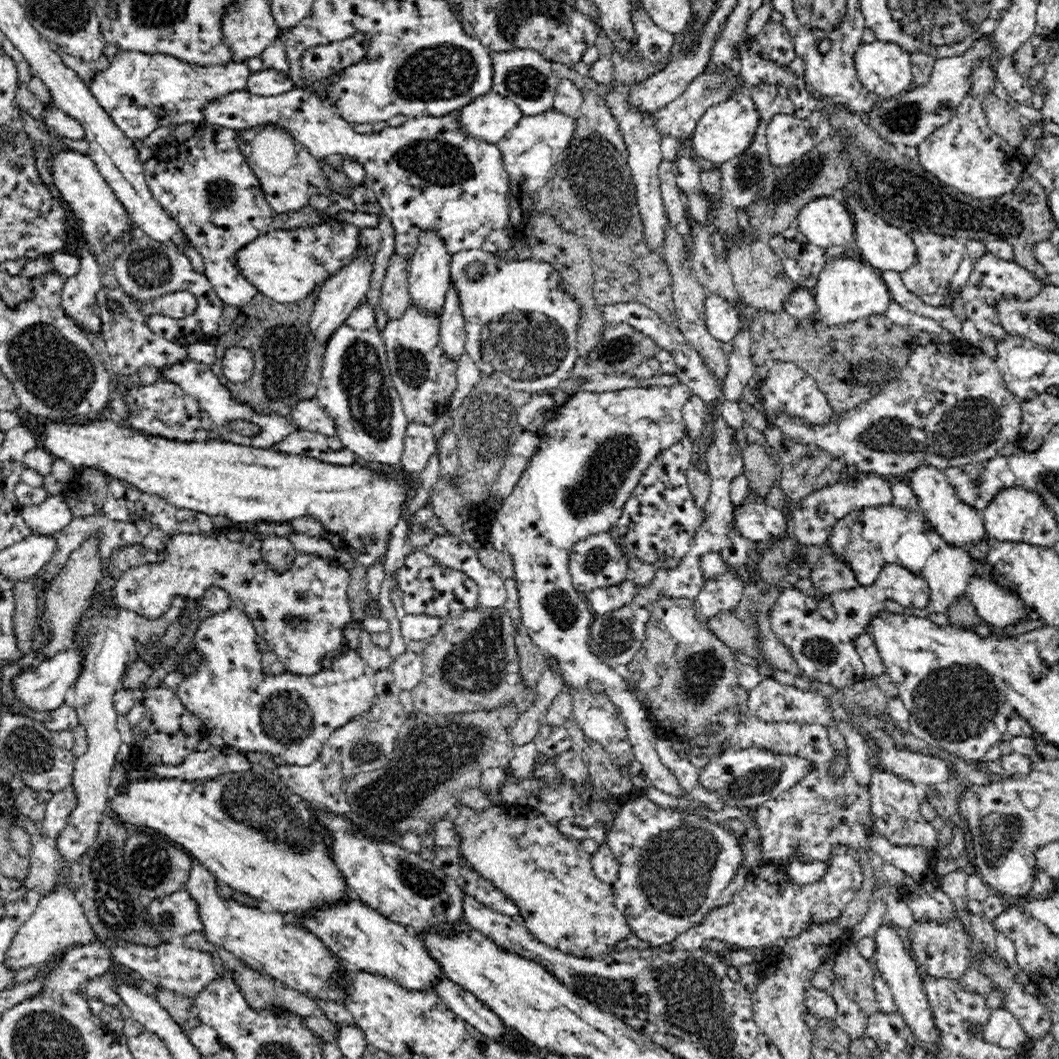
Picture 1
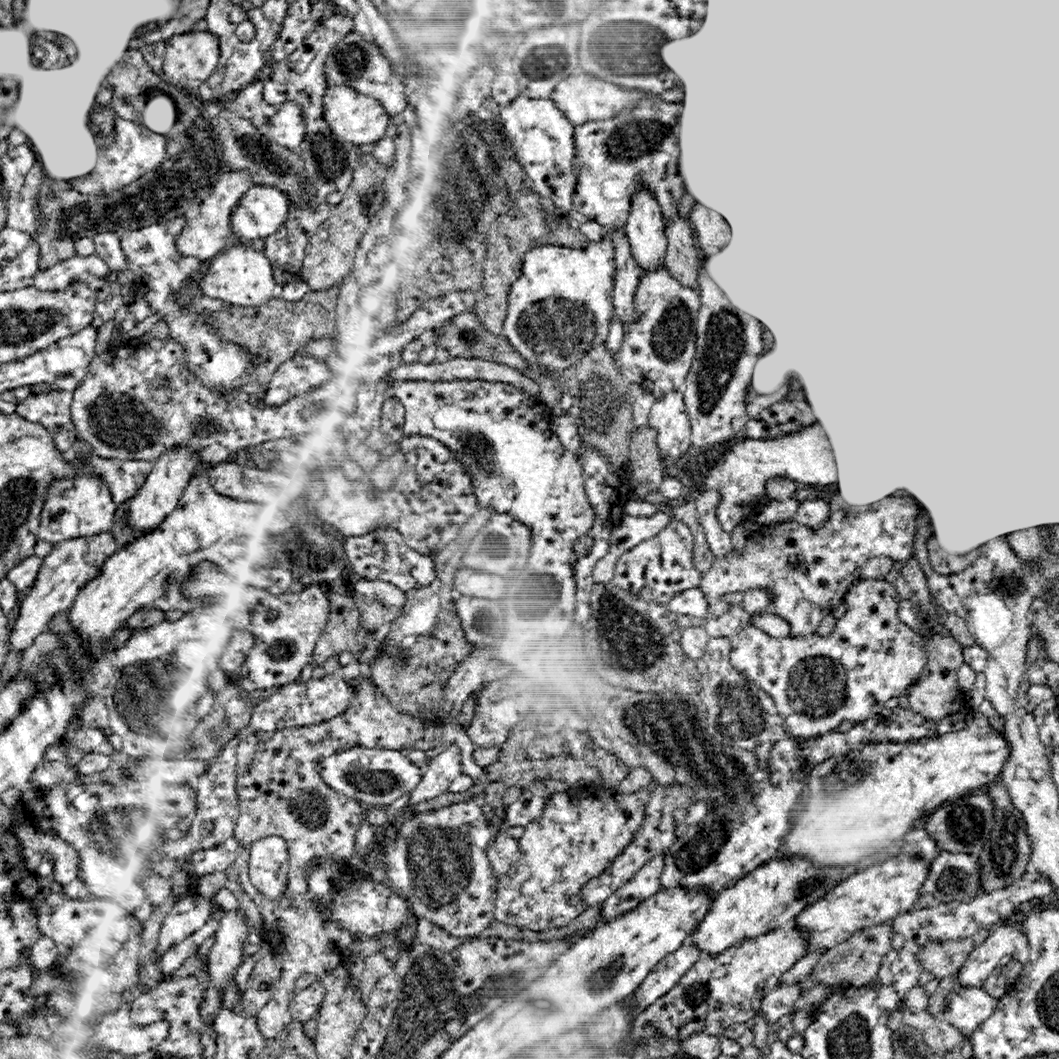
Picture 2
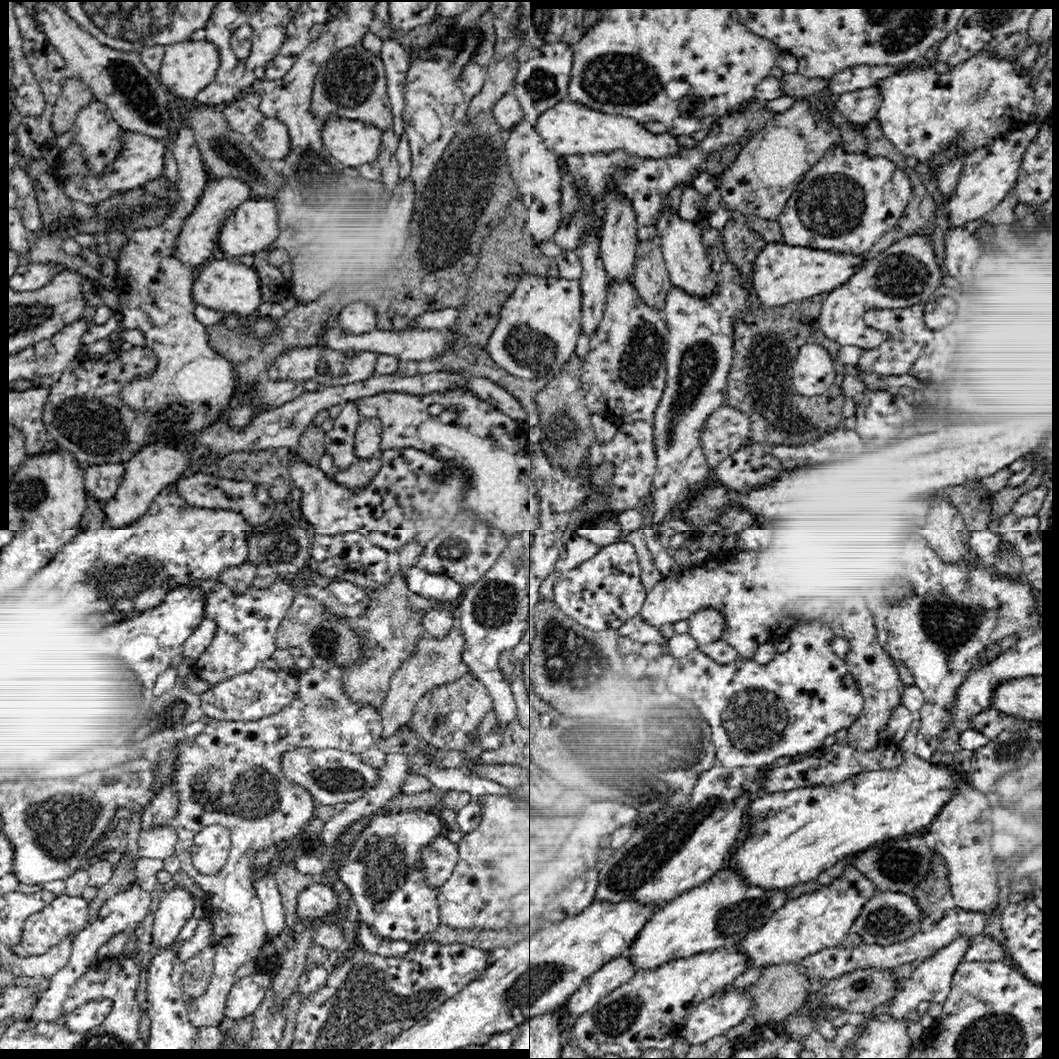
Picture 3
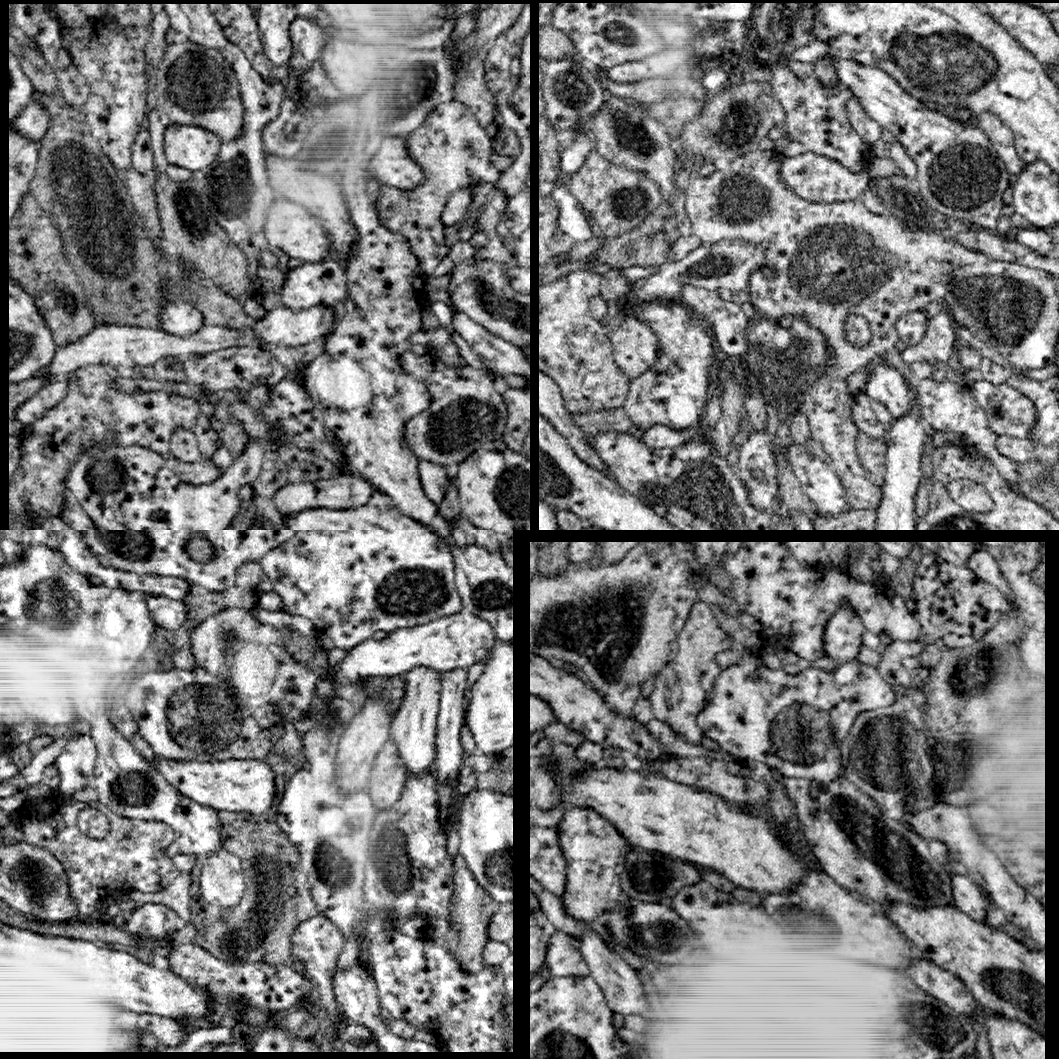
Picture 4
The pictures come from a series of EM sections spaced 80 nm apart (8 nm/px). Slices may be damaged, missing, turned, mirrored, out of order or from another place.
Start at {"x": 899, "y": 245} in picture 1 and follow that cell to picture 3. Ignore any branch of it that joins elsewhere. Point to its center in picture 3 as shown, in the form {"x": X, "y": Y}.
{"x": 194, "y": 247}

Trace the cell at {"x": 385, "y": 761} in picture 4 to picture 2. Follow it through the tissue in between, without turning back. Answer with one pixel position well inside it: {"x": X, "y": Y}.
{"x": 681, "y": 262}

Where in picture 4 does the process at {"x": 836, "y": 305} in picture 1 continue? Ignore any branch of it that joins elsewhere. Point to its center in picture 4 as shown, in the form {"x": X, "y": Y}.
{"x": 314, "y": 284}

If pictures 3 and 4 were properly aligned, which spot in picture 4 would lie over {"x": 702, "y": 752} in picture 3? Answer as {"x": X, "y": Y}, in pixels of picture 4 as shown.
{"x": 854, "y": 766}

